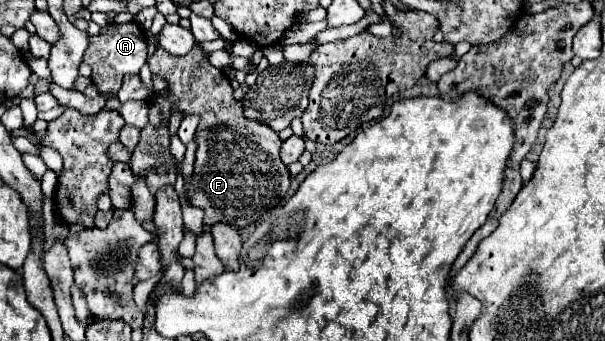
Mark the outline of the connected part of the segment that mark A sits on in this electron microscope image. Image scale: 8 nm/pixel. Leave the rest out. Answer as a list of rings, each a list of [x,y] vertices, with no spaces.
[[[110,23],[100,29],[96,37],[90,37],[88,49],[84,53],[84,63],[92,67],[92,81],[98,87],[100,93],[104,91],[114,91],[118,93],[122,85],[124,75],[136,75],[140,67],[146,63],[146,35],[136,23],[126,23],[126,25],[116,25]]]

